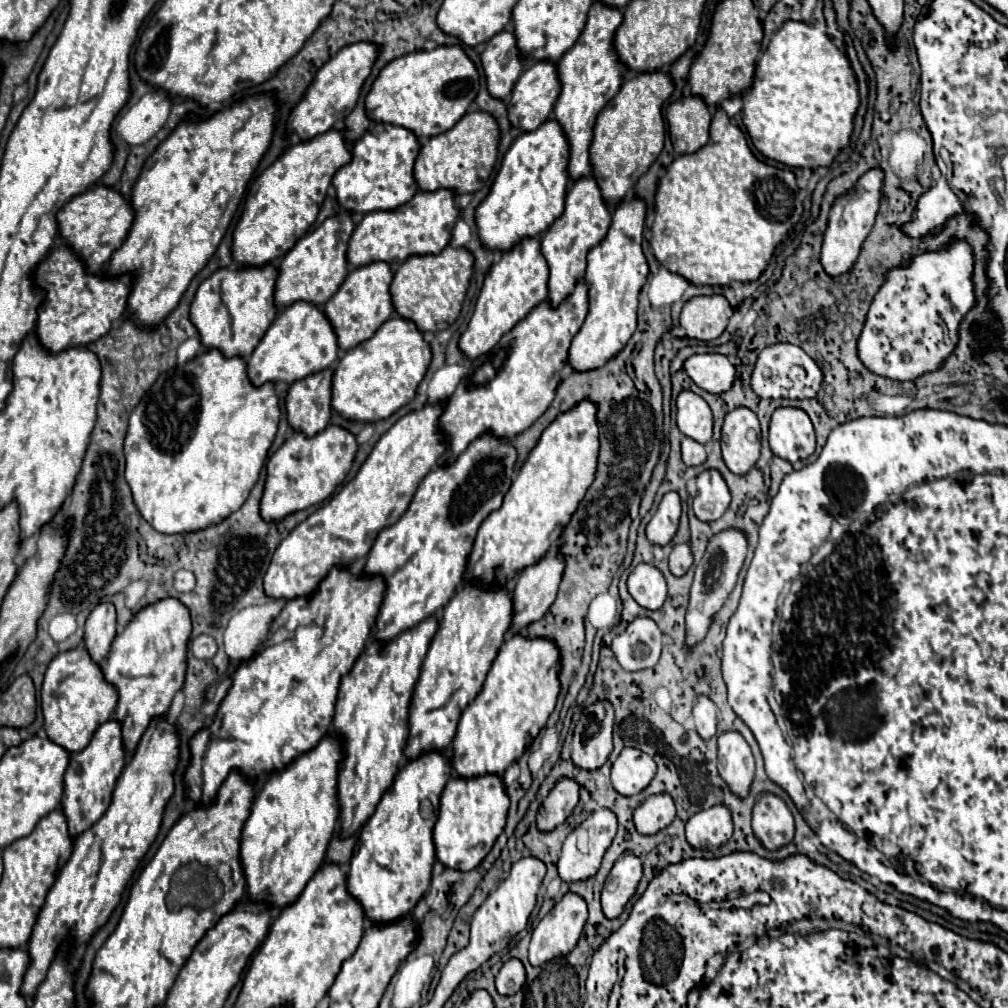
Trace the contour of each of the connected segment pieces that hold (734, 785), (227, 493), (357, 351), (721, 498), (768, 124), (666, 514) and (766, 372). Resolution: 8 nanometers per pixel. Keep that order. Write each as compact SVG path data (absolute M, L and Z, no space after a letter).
M722 732L718 736L718 772L730 790L744 798L754 780L754 756L740 732Z
M208 350L208 352L200 354L198 358L186 362L184 366L176 366L176 368L164 372L156 380L156 384L148 390L148 394L140 400L140 404L132 410L128 434L126 434L126 440L124 440L126 482L132 490L132 498L134 498L134 504L138 508L140 516L152 528L156 528L156 532L162 532L162 534L198 532L200 528L208 528L208 526L218 524L220 520L228 518L232 512L236 512L240 508L240 504L244 504L244 500L248 498L248 492L256 484L256 478L260 476L260 470L262 470L264 460L268 456L268 450L272 446L274 434L278 430L278 420L280 420L280 406L278 406L278 396L274 392L274 384L264 384L260 388L252 386L248 376L246 376L246 364L244 364L242 358L224 358L218 350Z
M398 316L394 320L386 320L370 340L364 340L356 348L348 350L344 358L338 360L332 376L332 410L336 410L342 418L350 422L378 422L392 416L398 408L414 398L416 388L428 370L430 358L430 346L424 342L422 332L416 328L414 322Z
M704 470L698 474L696 486L698 486L698 494L694 496L694 504L692 504L694 514L702 522L718 520L730 504L730 490L722 474L718 470Z
M788 20L772 36L770 44L756 62L754 80L742 94L742 122L760 154L770 160L782 162L792 168L818 168L828 166L834 156L848 146L852 134L852 120L858 110L858 86L856 76L844 52L840 52L834 42L818 28L806 22Z
M666 492L662 502L658 504L656 514L646 526L648 540L658 546L668 544L678 530L678 520L680 520L680 496L676 492Z
M772 344L758 354L758 360L752 370L752 390L760 398L814 398L822 384L822 372L818 364L794 344Z

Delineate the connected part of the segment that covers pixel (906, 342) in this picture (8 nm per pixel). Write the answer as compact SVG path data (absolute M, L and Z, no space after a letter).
M952 238L940 250L914 256L904 266L890 268L884 284L878 288L870 304L862 334L858 338L856 348L860 362L870 372L900 382L916 380L918 376L940 368L958 344L958 328L962 318L976 304L972 276L972 246L958 238Z

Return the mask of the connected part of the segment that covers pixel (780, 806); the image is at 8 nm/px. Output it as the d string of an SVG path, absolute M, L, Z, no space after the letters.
M762 792L752 808L752 830L768 850L788 844L794 838L794 818L786 802L772 792Z

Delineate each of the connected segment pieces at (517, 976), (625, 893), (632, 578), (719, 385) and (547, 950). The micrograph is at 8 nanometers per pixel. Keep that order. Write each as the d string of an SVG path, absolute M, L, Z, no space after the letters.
M518 958L506 960L496 976L496 988L504 996L516 994L524 986L524 982L526 982L526 972L524 972L524 966Z
M624 852L624 856L616 860L604 882L602 910L606 918L618 918L622 914L622 908L636 892L640 878L642 878L642 860L632 852Z
M642 562L628 576L628 592L640 606L658 610L666 600L664 574L656 566Z
M694 354L684 362L686 374L712 394L726 392L734 382L734 366L722 354Z
M568 892L562 896L562 900L538 922L538 926L532 930L532 940L530 940L530 964L532 966L542 966L544 962L556 958L556 956L562 956L562 954L568 954L580 934L582 934L582 928L584 928L584 922L588 918L588 910L586 910L586 904L584 904L584 898Z

